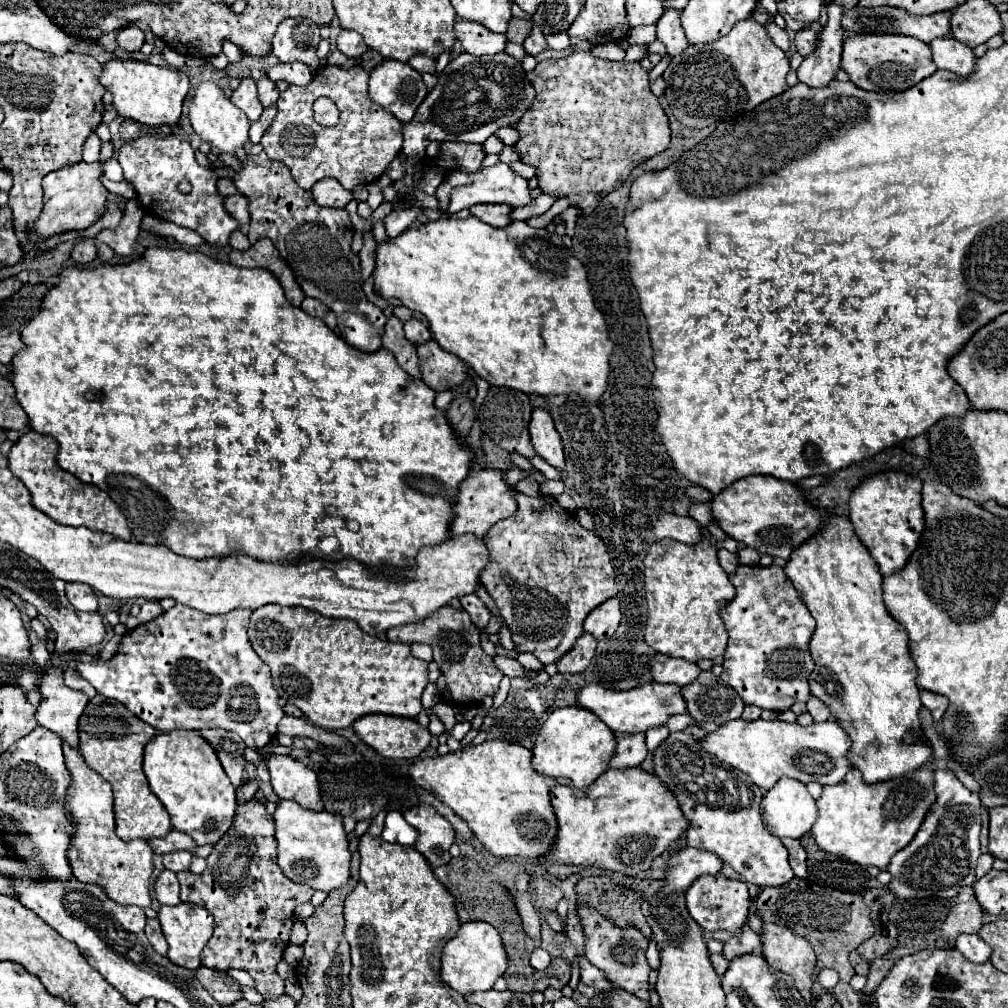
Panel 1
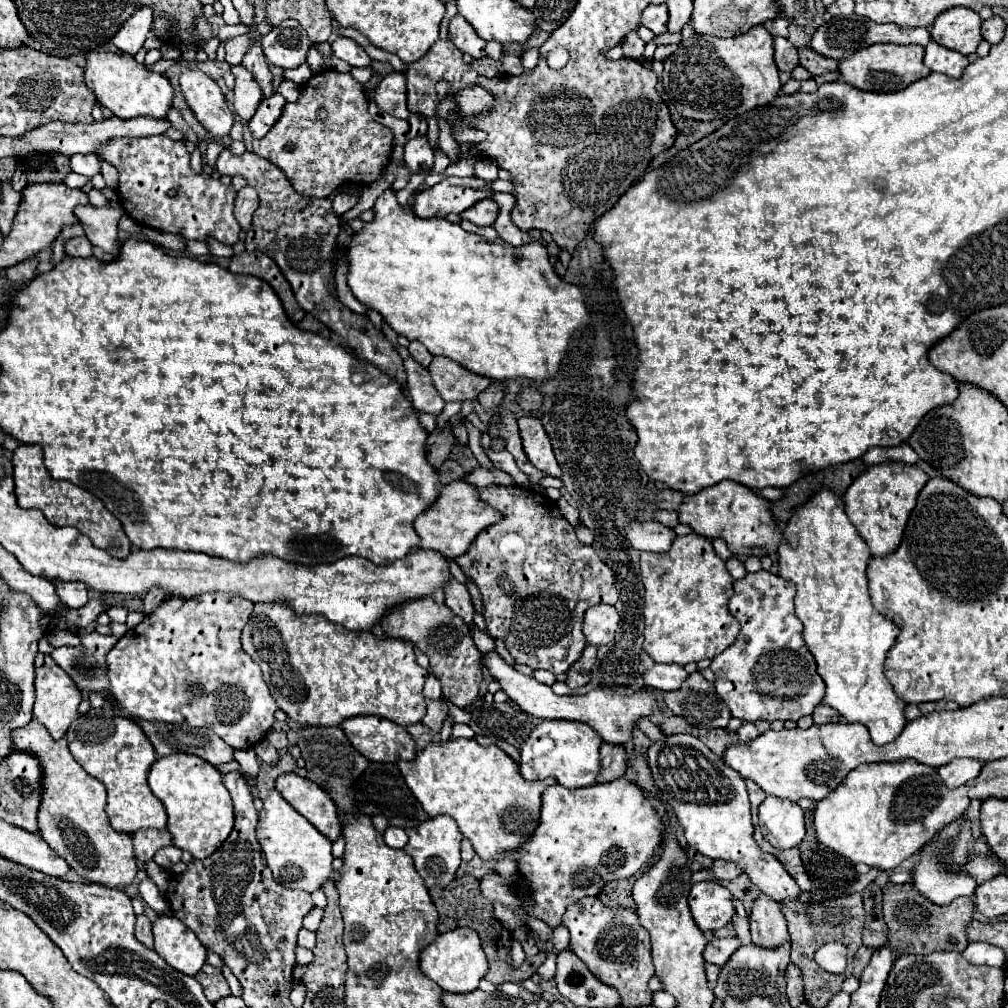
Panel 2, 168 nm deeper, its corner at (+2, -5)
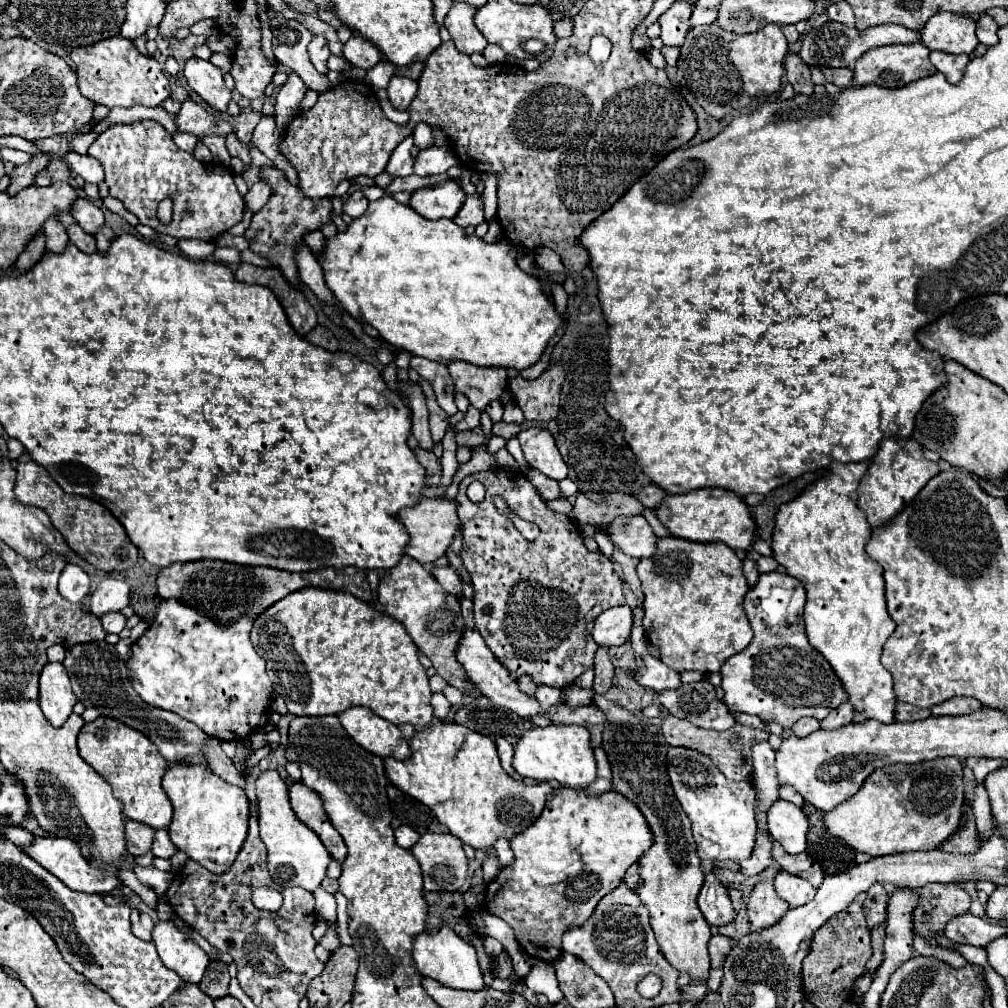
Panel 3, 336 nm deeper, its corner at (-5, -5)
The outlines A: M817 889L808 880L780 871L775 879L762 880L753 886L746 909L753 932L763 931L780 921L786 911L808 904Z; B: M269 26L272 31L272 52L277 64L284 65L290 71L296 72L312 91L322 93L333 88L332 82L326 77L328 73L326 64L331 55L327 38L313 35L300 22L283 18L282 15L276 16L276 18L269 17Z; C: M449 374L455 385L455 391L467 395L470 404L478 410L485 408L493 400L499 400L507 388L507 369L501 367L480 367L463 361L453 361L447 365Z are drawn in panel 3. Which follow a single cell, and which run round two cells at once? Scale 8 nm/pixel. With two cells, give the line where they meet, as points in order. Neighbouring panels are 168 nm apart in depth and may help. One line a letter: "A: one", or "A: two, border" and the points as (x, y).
A: two, border (775, 879), (773, 881), (775, 891), (788, 904), (789, 908)
B: two, border (312, 34), (306, 46), (308, 59), (318, 71), (325, 74)
C: one

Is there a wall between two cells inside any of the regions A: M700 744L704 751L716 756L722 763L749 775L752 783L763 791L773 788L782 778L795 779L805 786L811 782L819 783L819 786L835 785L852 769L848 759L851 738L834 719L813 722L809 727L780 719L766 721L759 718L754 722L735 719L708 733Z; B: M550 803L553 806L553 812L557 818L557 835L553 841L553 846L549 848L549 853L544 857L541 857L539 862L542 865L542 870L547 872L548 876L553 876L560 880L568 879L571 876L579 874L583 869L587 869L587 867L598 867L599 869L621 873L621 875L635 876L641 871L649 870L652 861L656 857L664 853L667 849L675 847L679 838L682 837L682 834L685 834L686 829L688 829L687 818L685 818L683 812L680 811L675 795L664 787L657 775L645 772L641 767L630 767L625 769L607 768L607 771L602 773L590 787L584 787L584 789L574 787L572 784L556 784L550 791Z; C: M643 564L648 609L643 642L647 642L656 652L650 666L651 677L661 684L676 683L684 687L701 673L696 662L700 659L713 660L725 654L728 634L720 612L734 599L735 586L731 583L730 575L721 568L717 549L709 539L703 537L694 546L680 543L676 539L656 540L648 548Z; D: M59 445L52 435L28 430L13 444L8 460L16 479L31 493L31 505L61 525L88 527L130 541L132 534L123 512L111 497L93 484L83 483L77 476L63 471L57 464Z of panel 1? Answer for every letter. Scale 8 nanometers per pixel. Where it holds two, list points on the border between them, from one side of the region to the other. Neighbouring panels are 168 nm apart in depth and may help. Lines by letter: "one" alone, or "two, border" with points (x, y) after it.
A: one
B: one
C: two, border (656, 653), (660, 652), (668, 656), (684, 658), (695, 663)
D: one

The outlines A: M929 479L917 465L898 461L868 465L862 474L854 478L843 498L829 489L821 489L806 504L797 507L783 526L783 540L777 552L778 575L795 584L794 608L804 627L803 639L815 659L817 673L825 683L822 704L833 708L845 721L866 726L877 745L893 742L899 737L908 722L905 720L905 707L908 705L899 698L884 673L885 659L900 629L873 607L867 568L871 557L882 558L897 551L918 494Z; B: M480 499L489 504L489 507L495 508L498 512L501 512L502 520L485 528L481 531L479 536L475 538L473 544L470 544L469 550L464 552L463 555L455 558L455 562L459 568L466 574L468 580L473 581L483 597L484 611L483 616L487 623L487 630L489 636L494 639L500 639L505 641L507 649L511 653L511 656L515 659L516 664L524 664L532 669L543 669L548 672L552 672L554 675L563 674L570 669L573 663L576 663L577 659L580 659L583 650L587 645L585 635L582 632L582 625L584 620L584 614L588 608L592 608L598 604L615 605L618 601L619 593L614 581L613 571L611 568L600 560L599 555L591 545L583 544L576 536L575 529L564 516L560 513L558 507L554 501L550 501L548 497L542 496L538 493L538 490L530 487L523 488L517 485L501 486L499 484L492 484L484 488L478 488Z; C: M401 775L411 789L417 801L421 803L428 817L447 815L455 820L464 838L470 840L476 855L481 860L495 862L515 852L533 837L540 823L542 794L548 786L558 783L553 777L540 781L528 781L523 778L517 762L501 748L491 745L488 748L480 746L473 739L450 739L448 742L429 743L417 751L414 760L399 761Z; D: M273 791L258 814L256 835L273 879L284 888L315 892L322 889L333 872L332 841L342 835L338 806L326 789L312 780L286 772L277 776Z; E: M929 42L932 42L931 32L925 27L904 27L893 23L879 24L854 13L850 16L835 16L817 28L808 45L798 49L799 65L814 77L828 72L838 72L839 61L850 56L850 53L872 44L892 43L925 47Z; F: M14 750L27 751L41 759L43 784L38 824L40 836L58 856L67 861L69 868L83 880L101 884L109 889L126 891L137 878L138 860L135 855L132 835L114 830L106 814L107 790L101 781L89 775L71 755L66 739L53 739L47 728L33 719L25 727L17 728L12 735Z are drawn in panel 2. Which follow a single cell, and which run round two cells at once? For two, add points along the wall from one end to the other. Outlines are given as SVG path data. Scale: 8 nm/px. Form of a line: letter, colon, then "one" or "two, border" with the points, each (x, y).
A: two, border (843, 498), (844, 511), (856, 532), (869, 548), (872, 556)
B: one
C: one
D: two, border (274, 788), (299, 813), (328, 839), (332, 840)
E: two, border (808, 45), (822, 55), (832, 57), (838, 61)
F: one

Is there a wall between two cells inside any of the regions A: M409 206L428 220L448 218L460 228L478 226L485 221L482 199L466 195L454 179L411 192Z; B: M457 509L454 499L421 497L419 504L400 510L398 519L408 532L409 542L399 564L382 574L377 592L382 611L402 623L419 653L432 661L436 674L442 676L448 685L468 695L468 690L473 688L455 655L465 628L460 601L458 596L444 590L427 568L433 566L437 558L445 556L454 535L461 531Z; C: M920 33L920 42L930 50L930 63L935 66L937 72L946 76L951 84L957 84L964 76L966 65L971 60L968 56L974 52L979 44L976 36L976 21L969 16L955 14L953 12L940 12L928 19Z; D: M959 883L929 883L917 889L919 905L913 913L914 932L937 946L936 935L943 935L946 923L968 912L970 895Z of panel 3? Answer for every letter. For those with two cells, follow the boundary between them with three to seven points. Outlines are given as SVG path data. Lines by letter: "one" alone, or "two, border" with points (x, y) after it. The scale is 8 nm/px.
A: two, border (467, 195), (459, 209), (450, 218)
B: two, border (404, 553), (415, 559), (426, 567)
C: two, border (930, 51), (936, 49), (948, 53), (965, 53), (967, 55)
D: one

